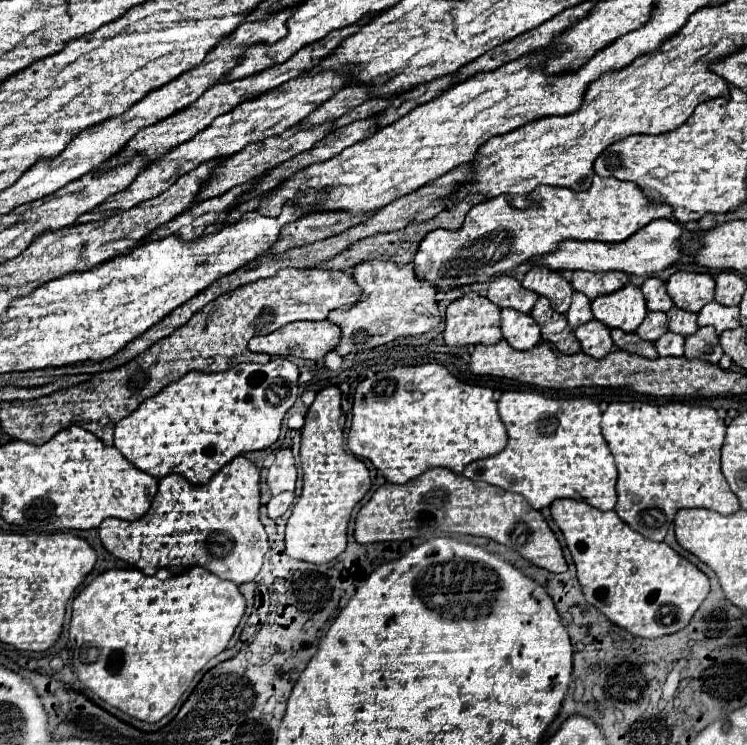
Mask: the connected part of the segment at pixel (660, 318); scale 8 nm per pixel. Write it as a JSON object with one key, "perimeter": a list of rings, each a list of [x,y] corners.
{"perimeter":[[[649,312],[641,322],[641,326],[637,328],[637,334],[649,342],[655,342],[665,332],[667,332],[667,316],[663,312]]]}

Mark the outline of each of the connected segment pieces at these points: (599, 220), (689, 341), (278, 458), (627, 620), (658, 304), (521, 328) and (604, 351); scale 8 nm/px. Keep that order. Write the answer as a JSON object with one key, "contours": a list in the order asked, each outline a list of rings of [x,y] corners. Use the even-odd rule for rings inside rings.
{"contours":[[[[593,176],[593,184],[589,190],[575,192],[573,188],[563,188],[563,186],[539,186],[535,194],[531,194],[533,202],[531,206],[519,210],[509,204],[507,196],[497,196],[487,202],[475,204],[467,216],[463,226],[457,232],[447,232],[445,228],[429,232],[423,242],[419,244],[417,256],[413,260],[415,276],[421,282],[433,284],[437,290],[453,290],[461,286],[471,286],[471,284],[483,284],[489,282],[491,278],[505,274],[525,260],[533,256],[543,256],[549,252],[555,252],[561,242],[565,240],[599,240],[599,242],[623,242],[631,234],[635,234],[639,228],[649,224],[651,220],[657,218],[673,218],[671,208],[667,204],[657,204],[651,202],[643,196],[643,192],[633,184],[633,182],[623,182],[617,178],[599,178]]],[[[705,326],[705,328],[699,328],[695,334],[687,336],[685,338],[685,356],[717,364],[723,356],[723,350],[719,346],[719,336],[717,336],[715,328]]],[[[289,448],[277,450],[273,464],[267,468],[269,492],[279,494],[285,490],[295,490],[295,480],[297,480],[297,470],[291,450]]],[[[555,500],[551,504],[551,516],[563,532],[567,548],[571,550],[585,600],[599,612],[603,612],[613,624],[625,628],[633,636],[659,638],[679,632],[689,624],[689,620],[709,594],[709,578],[695,564],[679,556],[665,542],[647,540],[643,534],[629,528],[613,510],[601,512],[579,500]]],[[[651,276],[651,278],[647,278],[643,282],[641,292],[645,296],[645,302],[647,302],[649,310],[663,310],[663,312],[667,312],[673,306],[673,300],[667,294],[665,282],[655,278],[655,276]]],[[[513,308],[501,310],[501,330],[503,338],[517,350],[533,348],[541,340],[539,324],[529,314],[521,314]]],[[[589,320],[587,324],[575,328],[575,336],[579,338],[583,352],[587,352],[593,358],[603,358],[613,350],[609,328],[599,320]]]]}

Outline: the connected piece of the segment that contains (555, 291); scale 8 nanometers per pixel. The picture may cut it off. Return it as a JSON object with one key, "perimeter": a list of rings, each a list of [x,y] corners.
{"perimeter":[[[533,266],[523,278],[523,286],[527,290],[537,292],[539,296],[547,296],[551,300],[551,308],[555,308],[555,312],[565,314],[569,310],[573,288],[561,276],[561,272],[555,272],[547,266]]]}

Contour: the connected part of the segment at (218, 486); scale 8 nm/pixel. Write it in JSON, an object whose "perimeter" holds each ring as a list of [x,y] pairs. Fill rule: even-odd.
{"perimeter":[[[243,456],[227,462],[205,486],[193,486],[183,476],[169,474],[159,480],[159,492],[153,498],[149,512],[135,520],[107,518],[99,526],[99,538],[103,546],[115,556],[121,558],[133,568],[139,568],[143,574],[155,574],[161,568],[191,568],[203,566],[223,580],[233,580],[235,584],[251,582],[261,570],[263,556],[269,548],[265,528],[259,520],[259,474],[253,462]]]}

